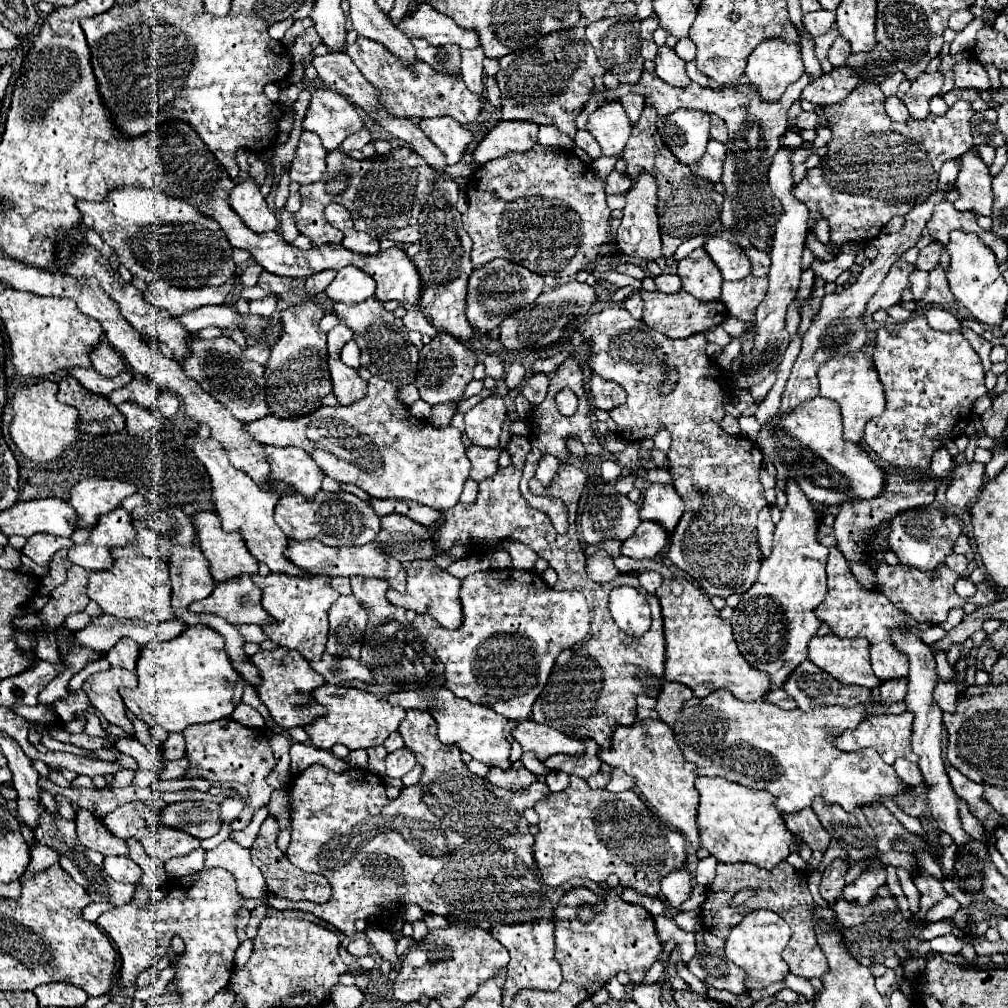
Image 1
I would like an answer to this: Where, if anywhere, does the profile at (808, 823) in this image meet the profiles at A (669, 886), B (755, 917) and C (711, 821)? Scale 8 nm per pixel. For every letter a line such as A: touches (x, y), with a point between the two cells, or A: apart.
A: apart
B: apart
C: touches (788, 828)

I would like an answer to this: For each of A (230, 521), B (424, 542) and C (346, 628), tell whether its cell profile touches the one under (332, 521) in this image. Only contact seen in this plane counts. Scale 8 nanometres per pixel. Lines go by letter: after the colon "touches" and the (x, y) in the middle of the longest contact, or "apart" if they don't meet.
A: touches (276, 522)
B: touches (381, 528)
C: apart

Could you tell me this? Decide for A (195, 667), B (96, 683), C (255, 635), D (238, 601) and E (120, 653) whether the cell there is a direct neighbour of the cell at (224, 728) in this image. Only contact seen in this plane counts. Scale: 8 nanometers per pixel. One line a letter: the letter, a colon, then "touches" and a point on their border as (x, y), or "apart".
A: touches (205, 723)
B: apart
C: apart
D: apart
E: apart

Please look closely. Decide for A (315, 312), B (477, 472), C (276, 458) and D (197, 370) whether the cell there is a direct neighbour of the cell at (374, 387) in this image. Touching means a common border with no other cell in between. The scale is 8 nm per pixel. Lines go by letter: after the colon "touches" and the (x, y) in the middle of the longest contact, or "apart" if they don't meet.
A: touches (295, 417)
B: touches (469, 462)
C: touches (303, 450)
D: touches (257, 420)

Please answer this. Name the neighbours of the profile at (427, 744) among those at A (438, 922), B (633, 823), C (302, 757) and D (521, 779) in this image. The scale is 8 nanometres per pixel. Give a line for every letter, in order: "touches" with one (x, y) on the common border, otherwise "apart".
A: touches (441, 916)
B: touches (539, 869)
C: touches (323, 766)
D: touches (506, 788)

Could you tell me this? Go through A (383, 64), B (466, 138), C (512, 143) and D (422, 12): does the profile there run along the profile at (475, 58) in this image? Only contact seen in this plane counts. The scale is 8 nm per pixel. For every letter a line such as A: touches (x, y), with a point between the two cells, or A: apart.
A: touches (471, 90)
B: apart
C: apart
D: touches (470, 49)

